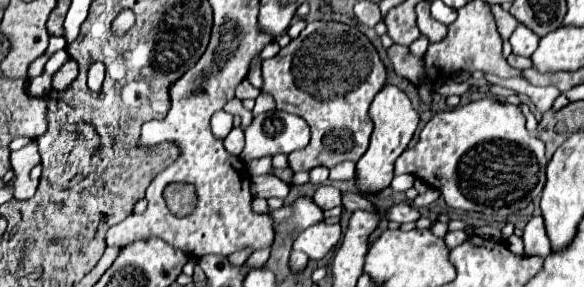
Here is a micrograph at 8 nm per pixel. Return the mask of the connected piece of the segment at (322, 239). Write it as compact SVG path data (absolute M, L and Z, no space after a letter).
M325 220L309 226L303 230L295 242L293 250L305 252L311 260L321 260L327 256L327 252L336 246L341 238L341 226L339 224L327 224Z

